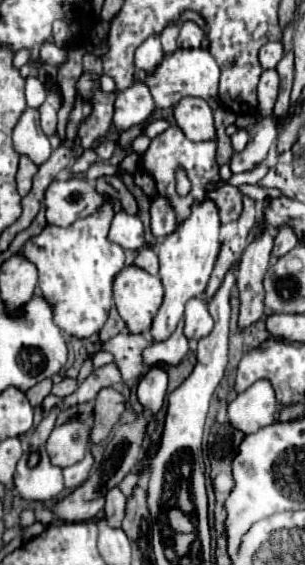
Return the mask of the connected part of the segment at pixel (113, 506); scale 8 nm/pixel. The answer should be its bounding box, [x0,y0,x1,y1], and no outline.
[104,488,126,528]

